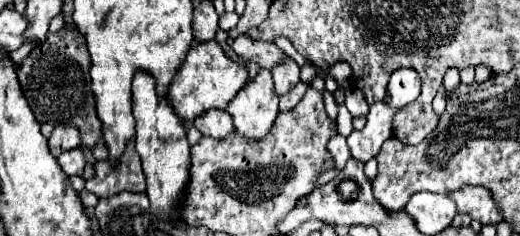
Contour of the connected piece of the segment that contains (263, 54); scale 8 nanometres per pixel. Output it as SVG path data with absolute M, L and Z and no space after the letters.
M247 33L237 35L233 39L231 49L239 57L243 57L245 61L253 61L253 63L257 63L259 67L265 67L265 69L273 67L281 59L281 55L283 55L283 51L277 49L273 43L269 43L269 41L257 41L257 39L249 37Z

